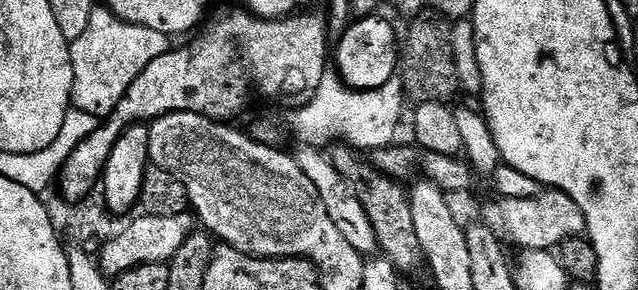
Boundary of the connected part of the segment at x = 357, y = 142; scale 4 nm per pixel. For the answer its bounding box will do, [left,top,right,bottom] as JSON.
[289,75,405,152]

